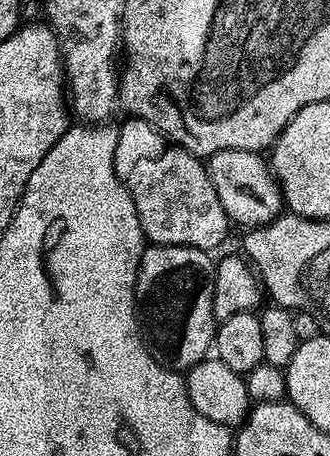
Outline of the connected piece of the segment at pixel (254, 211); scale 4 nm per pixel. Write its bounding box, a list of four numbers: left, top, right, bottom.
[208,150,284,228]

